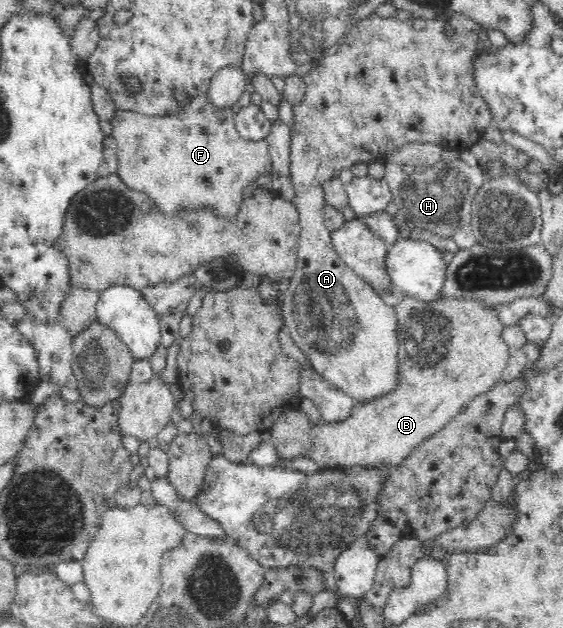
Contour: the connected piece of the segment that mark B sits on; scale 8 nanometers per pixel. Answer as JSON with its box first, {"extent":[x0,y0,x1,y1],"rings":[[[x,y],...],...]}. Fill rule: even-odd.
{"extent":[269,296,512,468],"rings":[[[444,296],[435,302],[420,302],[404,298],[395,307],[398,320],[400,349],[398,361],[401,368],[401,383],[393,393],[374,401],[356,403],[346,421],[317,424],[307,419],[301,411],[284,411],[269,429],[271,440],[280,457],[290,459],[307,453],[319,468],[350,468],[355,464],[374,467],[378,463],[389,463],[397,467],[413,452],[418,444],[438,433],[467,403],[486,393],[501,380],[512,349],[502,337],[506,325],[501,321],[498,304],[486,303],[484,299],[450,298]]]}

